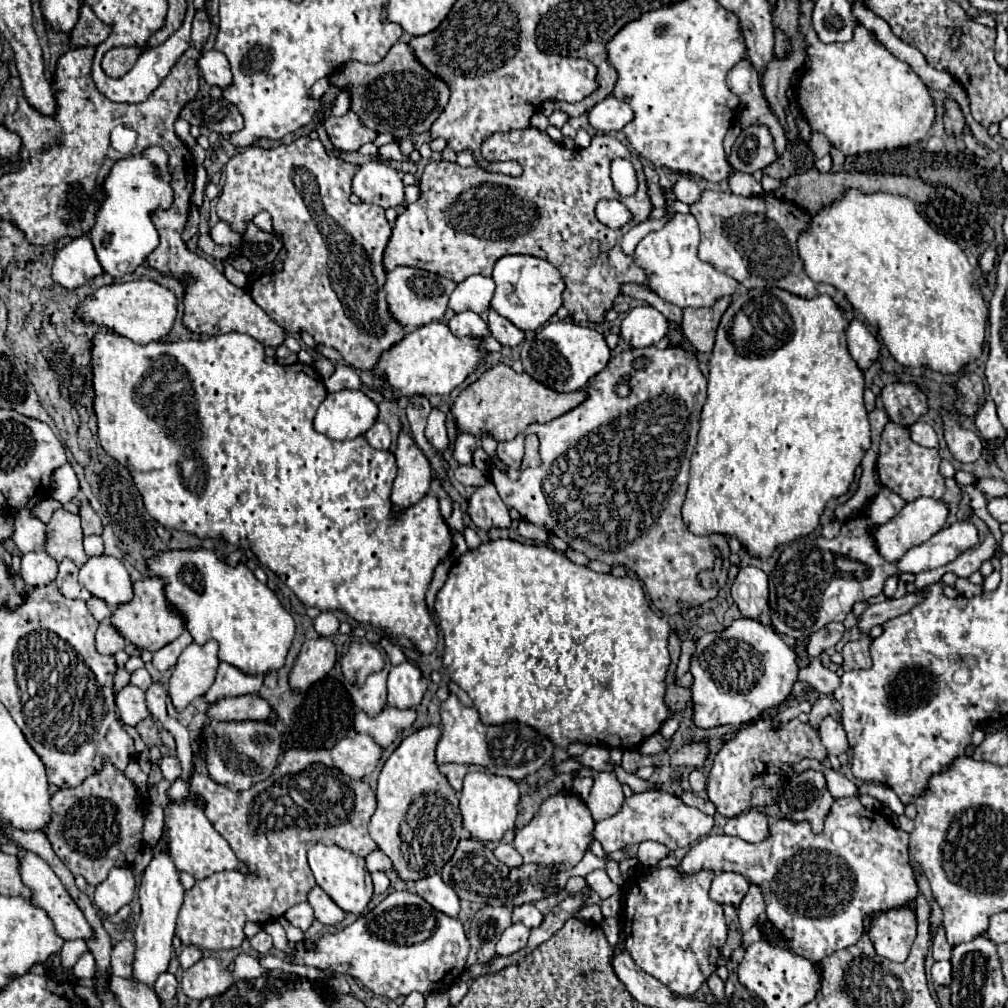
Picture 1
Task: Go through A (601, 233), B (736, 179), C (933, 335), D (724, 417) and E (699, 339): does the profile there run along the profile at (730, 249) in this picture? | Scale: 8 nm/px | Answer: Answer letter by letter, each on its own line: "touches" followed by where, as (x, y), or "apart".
A: apart
B: touches (745, 196)
C: touches (813, 279)
D: touches (832, 298)
E: apart

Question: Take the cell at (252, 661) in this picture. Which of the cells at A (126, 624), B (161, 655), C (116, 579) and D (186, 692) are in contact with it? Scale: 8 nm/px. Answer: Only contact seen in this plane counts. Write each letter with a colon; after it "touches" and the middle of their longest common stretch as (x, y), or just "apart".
A: touches (170, 603)
B: touches (190, 634)
C: apart
D: touches (208, 641)

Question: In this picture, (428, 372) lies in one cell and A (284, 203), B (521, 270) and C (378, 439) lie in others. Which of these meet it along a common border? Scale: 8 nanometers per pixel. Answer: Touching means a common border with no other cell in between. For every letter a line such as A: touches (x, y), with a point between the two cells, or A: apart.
A: touches (389, 350)
B: apart
C: apart

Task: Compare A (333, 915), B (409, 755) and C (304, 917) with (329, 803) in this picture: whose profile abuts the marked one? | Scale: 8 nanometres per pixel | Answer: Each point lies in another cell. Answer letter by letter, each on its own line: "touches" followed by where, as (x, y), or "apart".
A: touches (309, 892)
B: touches (371, 817)
C: touches (294, 905)

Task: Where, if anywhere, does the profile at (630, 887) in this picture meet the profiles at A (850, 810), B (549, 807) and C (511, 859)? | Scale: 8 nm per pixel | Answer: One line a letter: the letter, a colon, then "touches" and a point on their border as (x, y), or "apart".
A: touches (693, 873)
B: apart
C: apart

